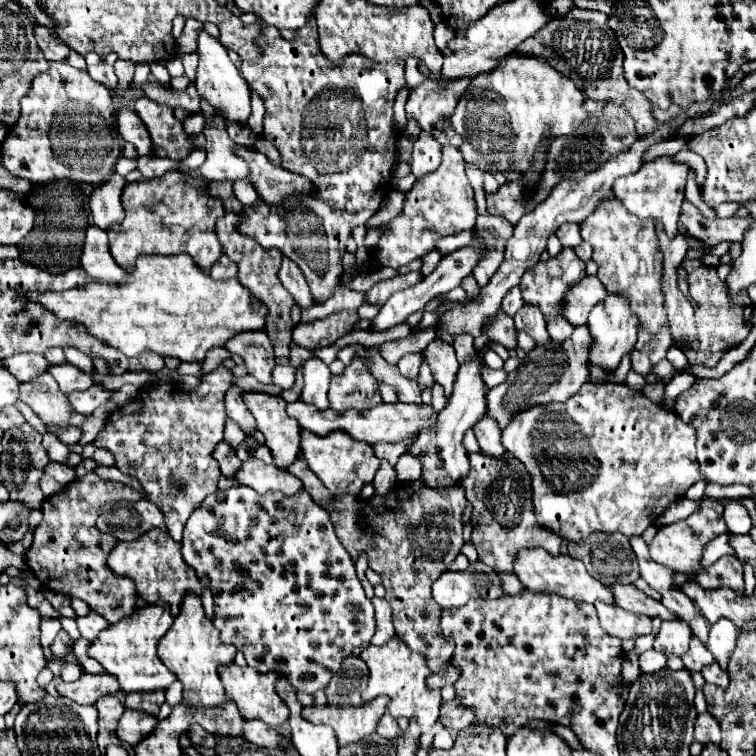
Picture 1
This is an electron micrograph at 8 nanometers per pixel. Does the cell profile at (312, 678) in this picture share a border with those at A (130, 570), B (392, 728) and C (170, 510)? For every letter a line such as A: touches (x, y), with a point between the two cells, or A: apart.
A: touches (188, 564)
B: apart
C: touches (192, 511)

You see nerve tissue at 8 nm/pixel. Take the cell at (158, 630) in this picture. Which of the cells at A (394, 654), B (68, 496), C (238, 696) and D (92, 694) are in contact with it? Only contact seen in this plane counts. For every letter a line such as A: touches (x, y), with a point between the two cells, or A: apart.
A: apart
B: touches (123, 618)
C: apart
D: touches (115, 679)

